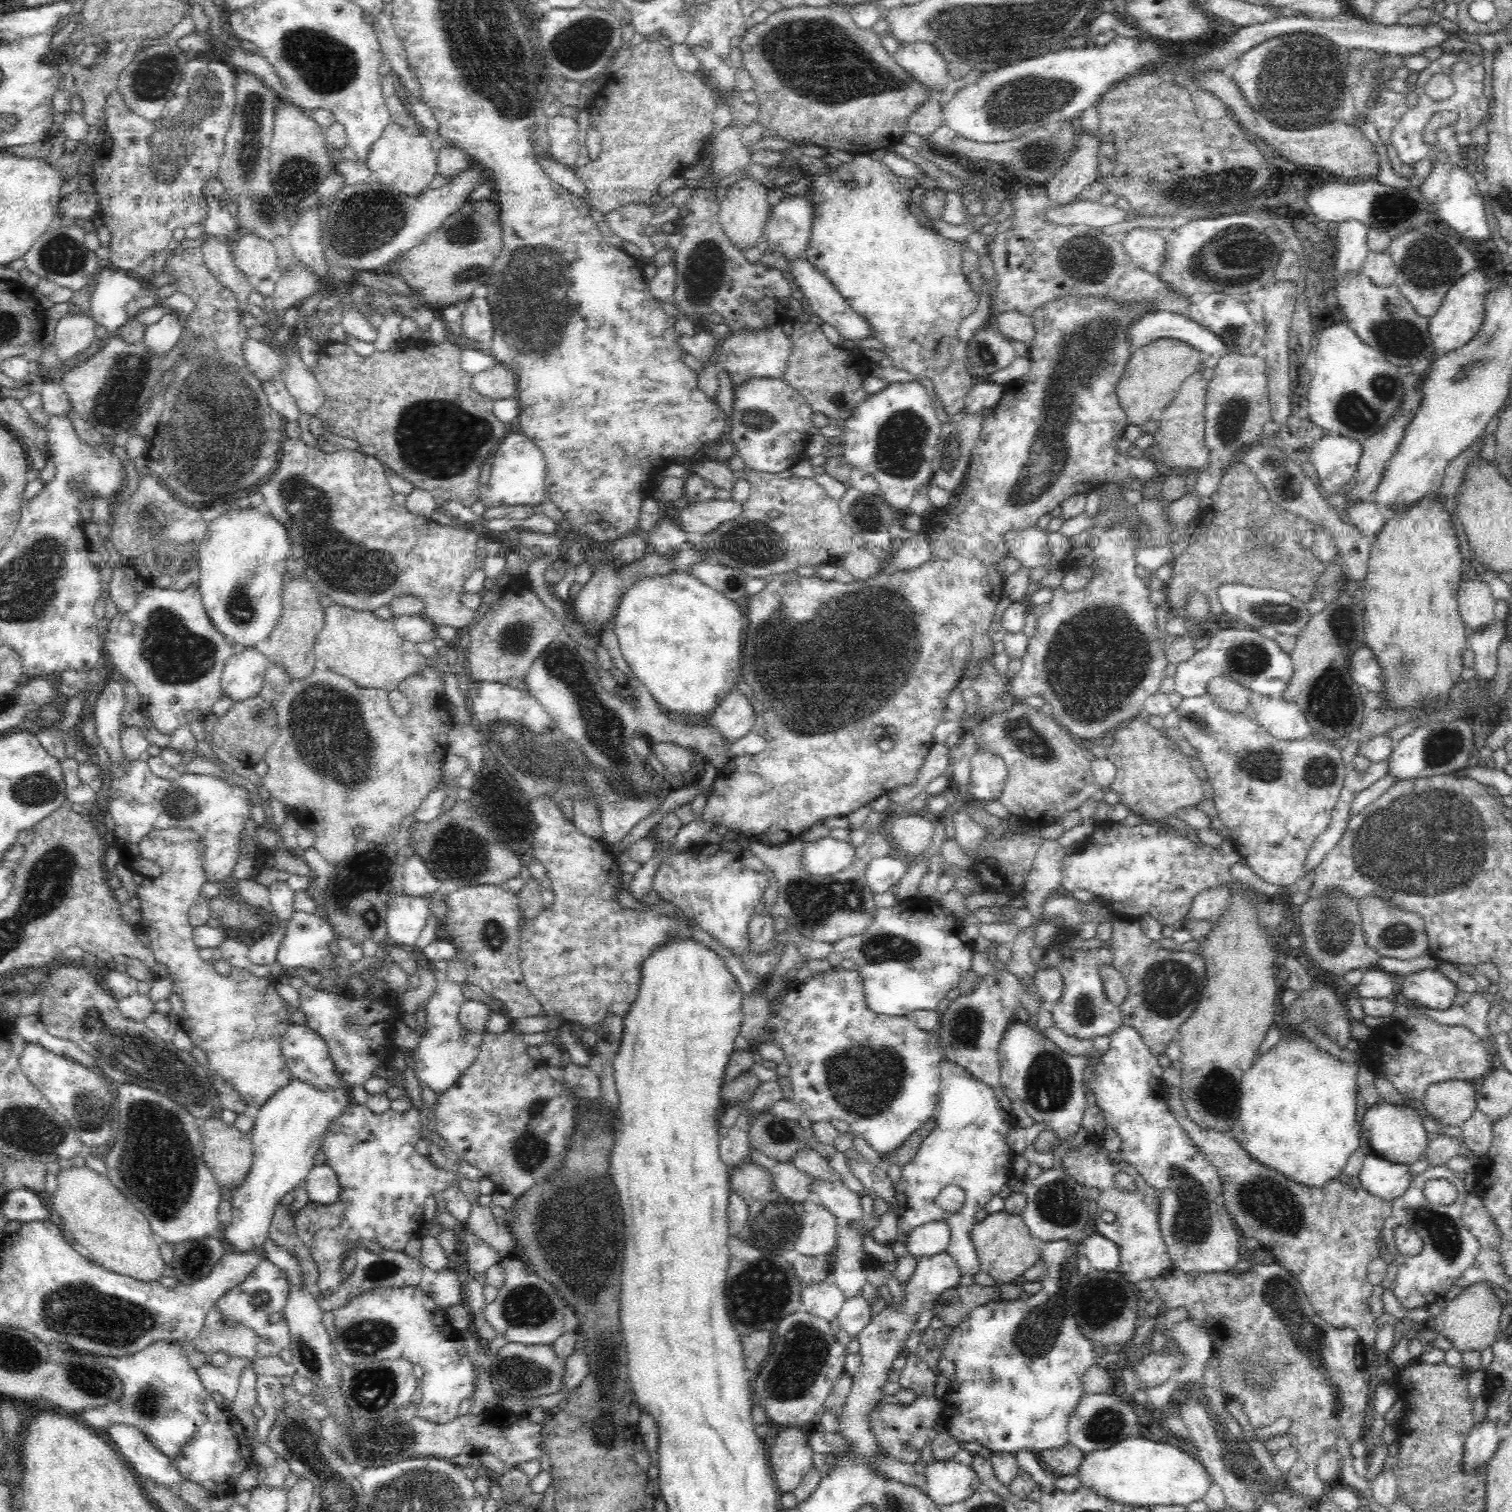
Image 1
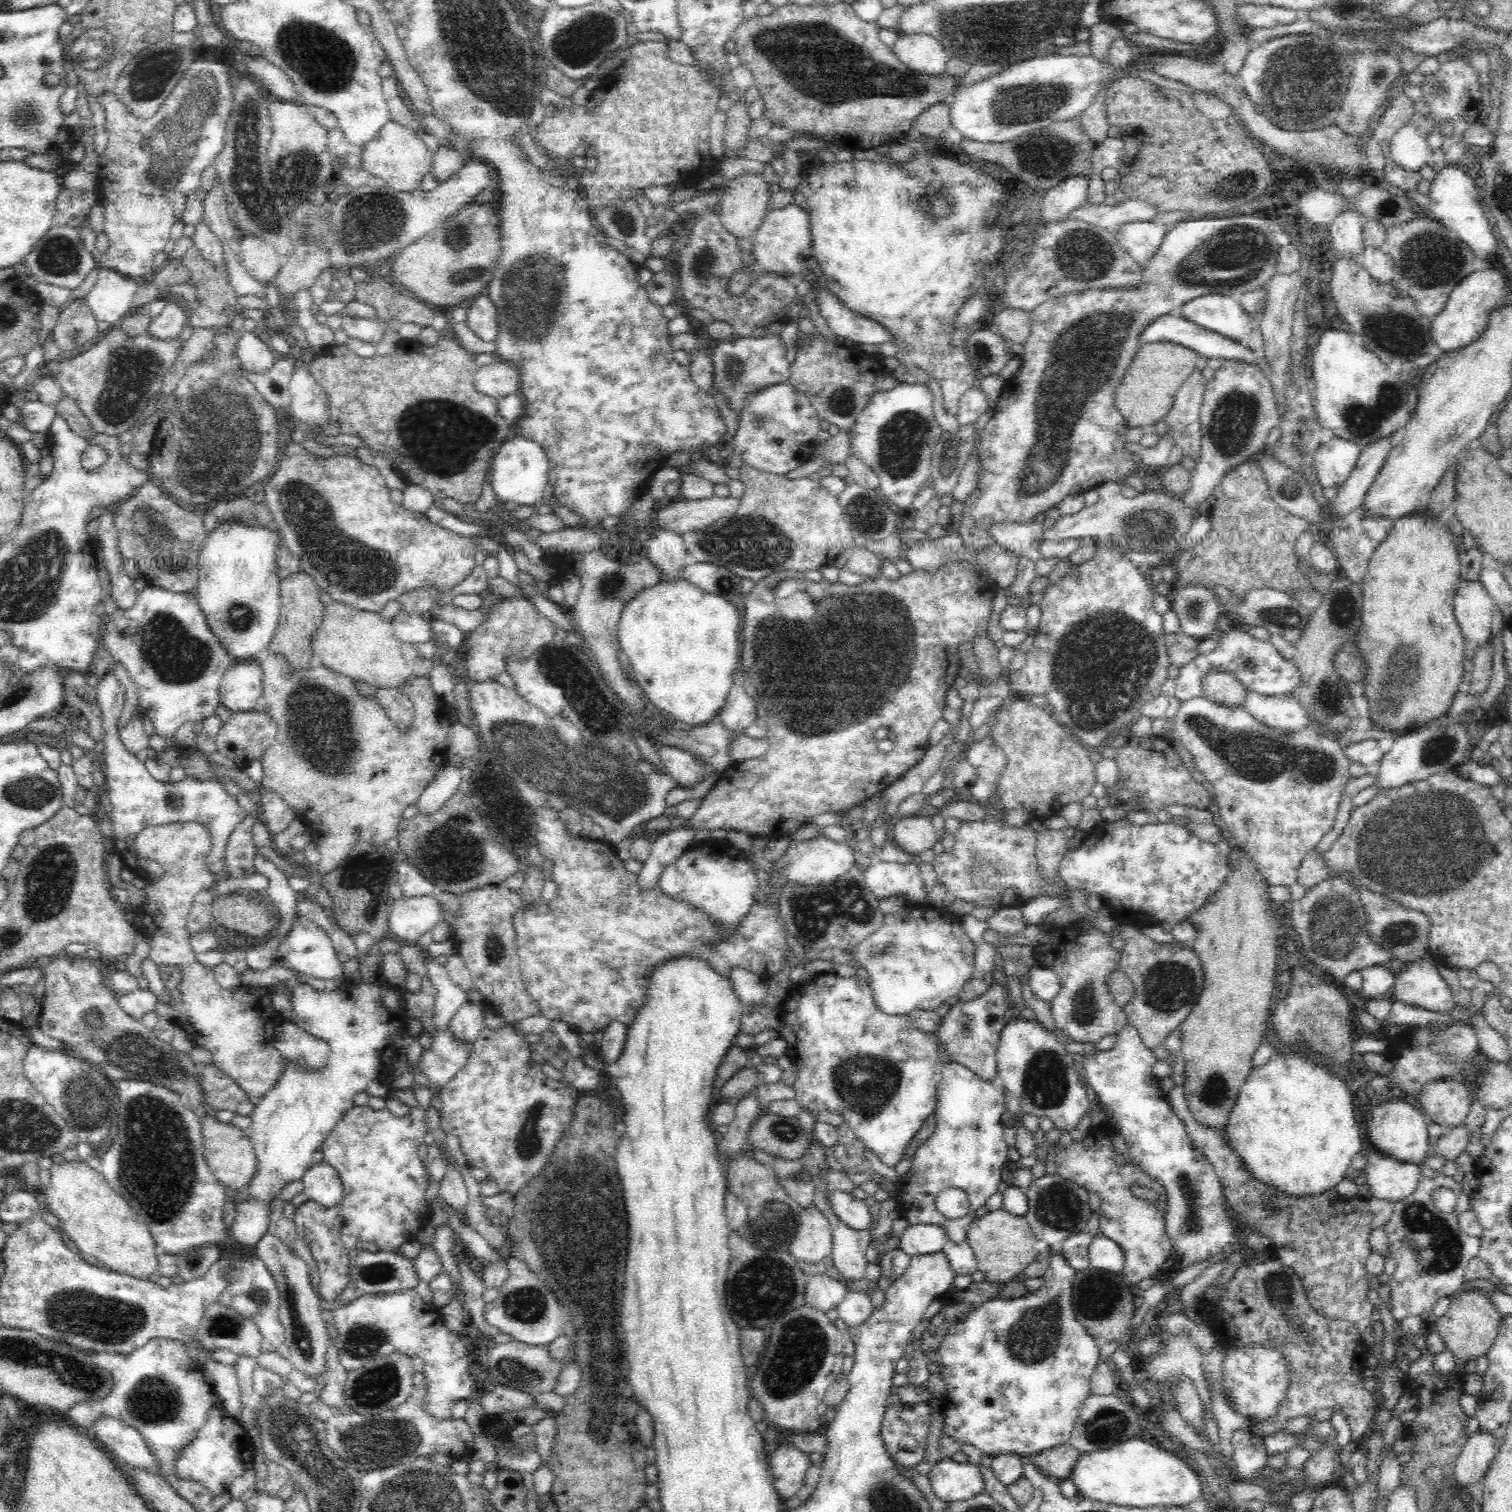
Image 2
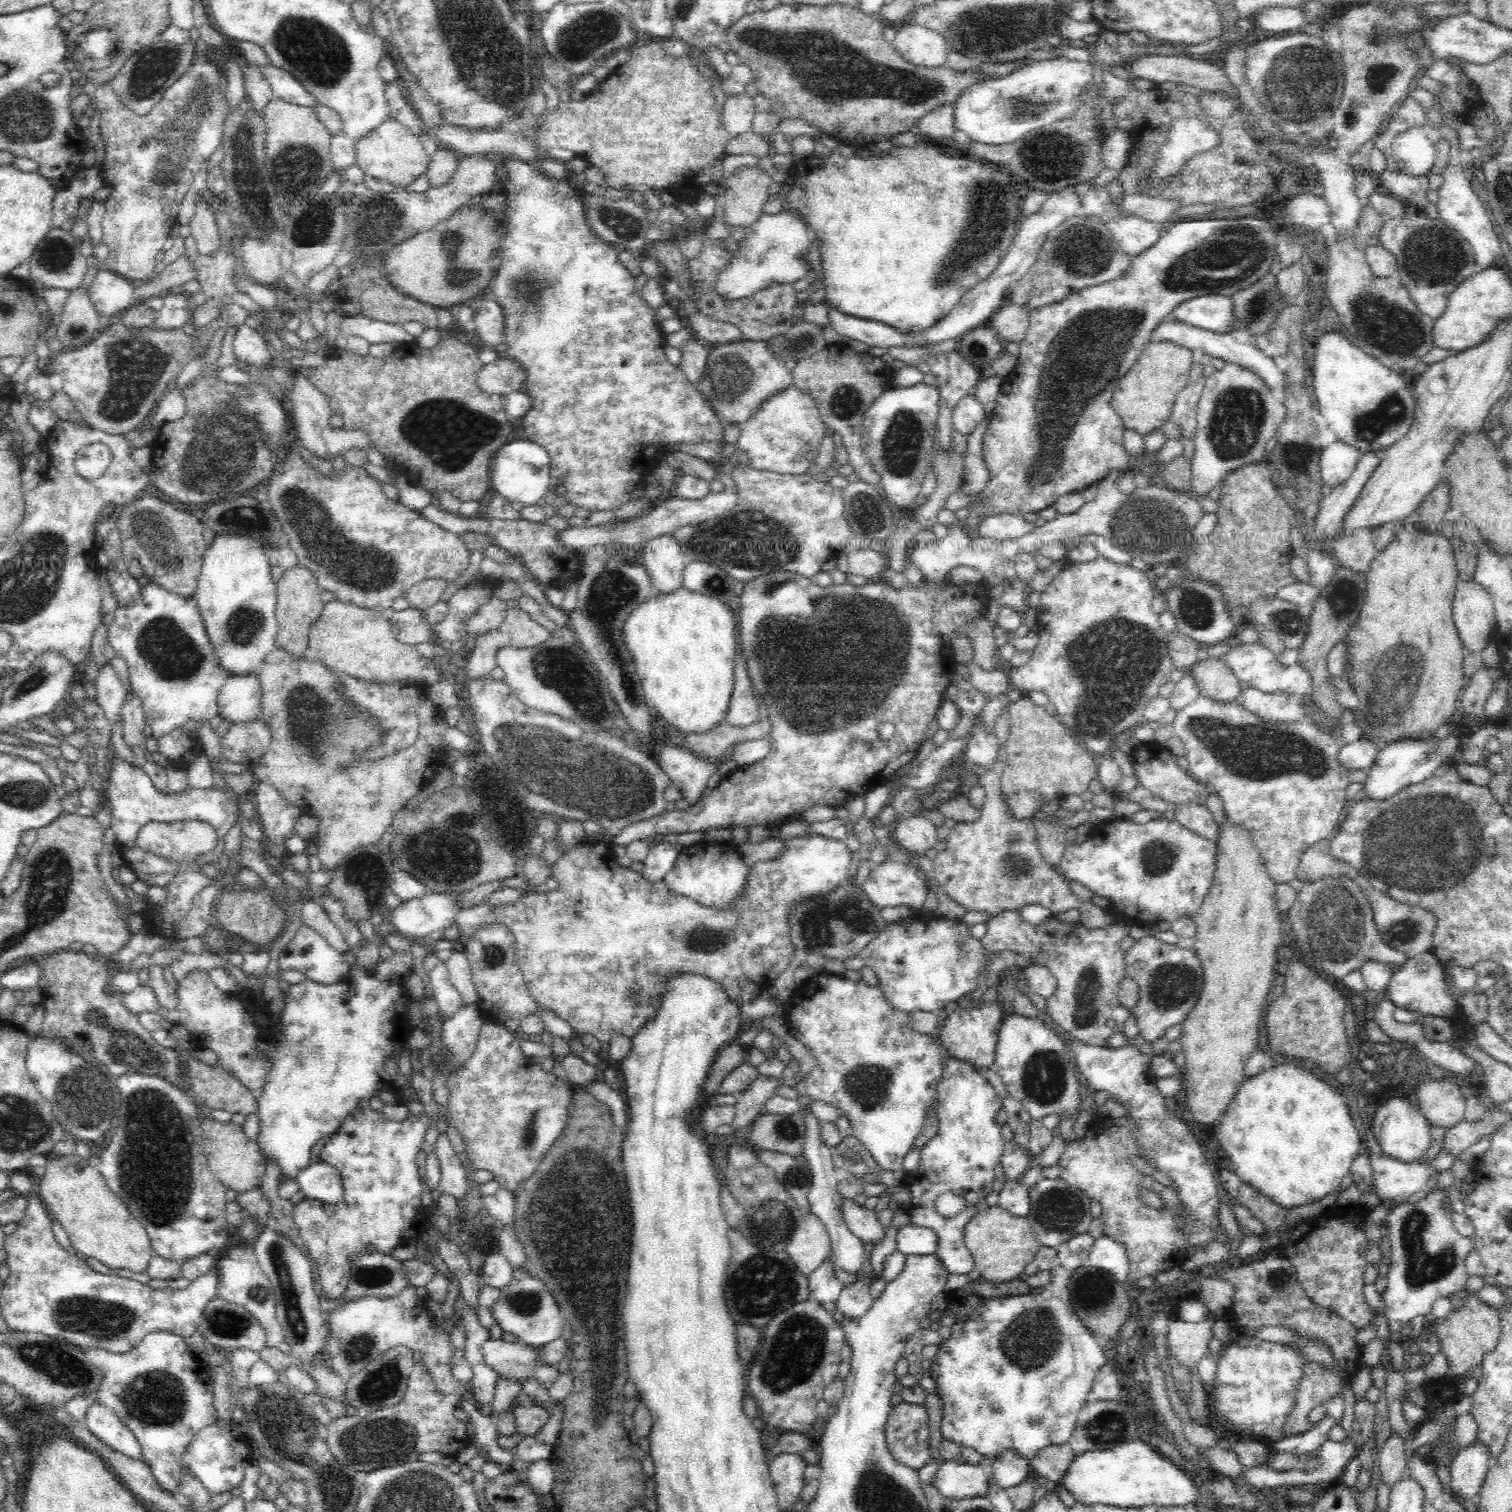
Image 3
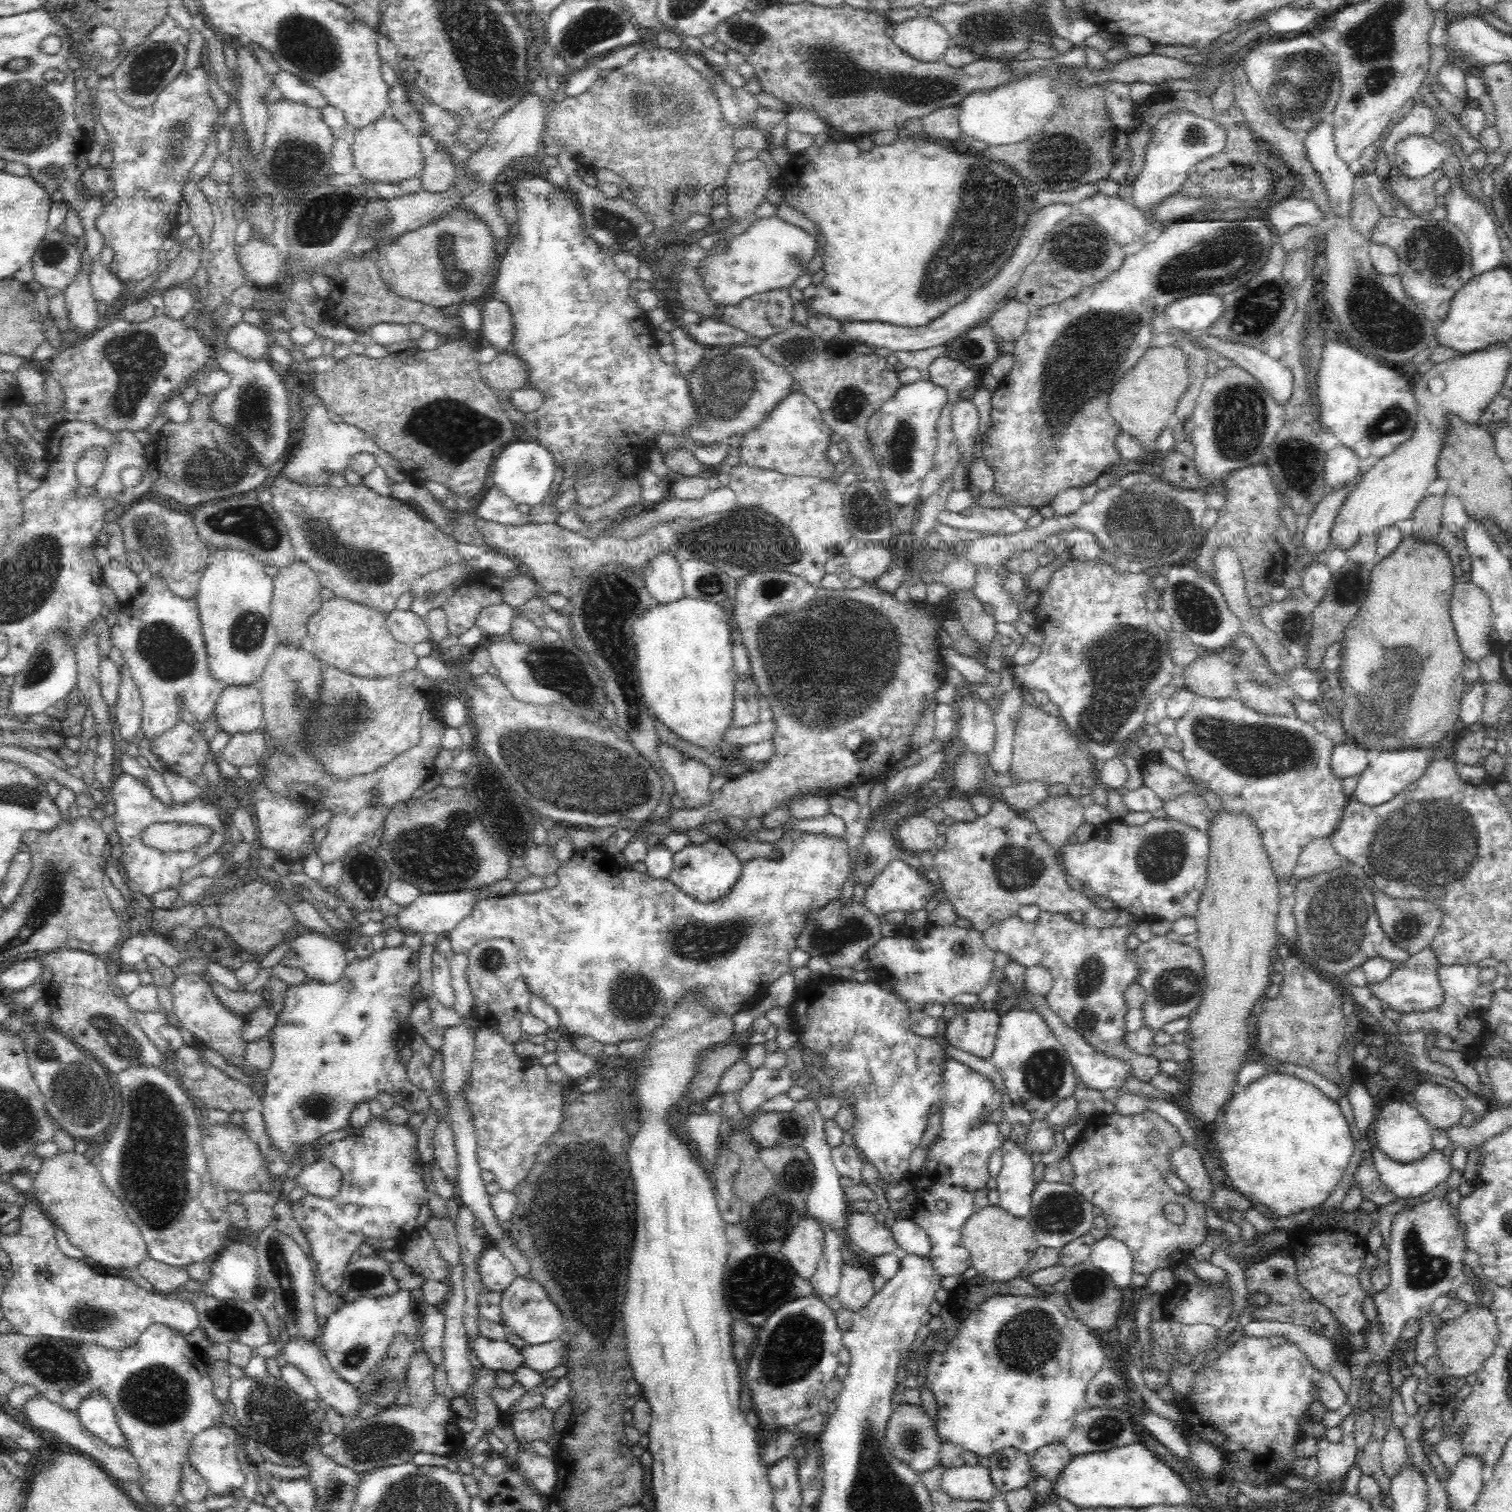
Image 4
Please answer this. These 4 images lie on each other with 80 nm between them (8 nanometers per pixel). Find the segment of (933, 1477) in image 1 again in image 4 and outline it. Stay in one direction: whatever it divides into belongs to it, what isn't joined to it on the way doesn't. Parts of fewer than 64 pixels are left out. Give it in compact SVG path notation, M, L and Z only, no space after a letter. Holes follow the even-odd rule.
M962 1465L944 1468L940 1490L954 1500L981 1500L989 1502L993 1497L990 1469L982 1465Z

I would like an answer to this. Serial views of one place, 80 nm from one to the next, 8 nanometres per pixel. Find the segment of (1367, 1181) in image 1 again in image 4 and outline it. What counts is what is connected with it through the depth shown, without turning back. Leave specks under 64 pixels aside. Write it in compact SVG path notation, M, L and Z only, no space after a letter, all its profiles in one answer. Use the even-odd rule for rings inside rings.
M1377 1146L1372 1147L1372 1164L1386 1191L1396 1198L1423 1196L1451 1174L1449 1154L1432 1149L1422 1160L1400 1163L1388 1159Z

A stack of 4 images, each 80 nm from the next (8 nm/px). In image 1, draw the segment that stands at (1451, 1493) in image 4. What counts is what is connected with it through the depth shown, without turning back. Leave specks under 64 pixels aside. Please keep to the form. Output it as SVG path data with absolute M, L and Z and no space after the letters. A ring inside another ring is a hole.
M1487 1418L1476 1422L1465 1442L1463 1468L1472 1470L1480 1468L1480 1464L1485 1464L1498 1448L1502 1440L1500 1438L1502 1431L1500 1426Z

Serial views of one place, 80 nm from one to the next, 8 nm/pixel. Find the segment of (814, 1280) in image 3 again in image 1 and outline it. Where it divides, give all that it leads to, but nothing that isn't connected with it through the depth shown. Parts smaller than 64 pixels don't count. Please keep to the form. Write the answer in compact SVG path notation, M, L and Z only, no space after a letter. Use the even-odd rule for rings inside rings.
M827 1280L826 1283L819 1282L802 1287L800 1300L800 1309L830 1324L837 1320L845 1301L838 1287L832 1281Z

